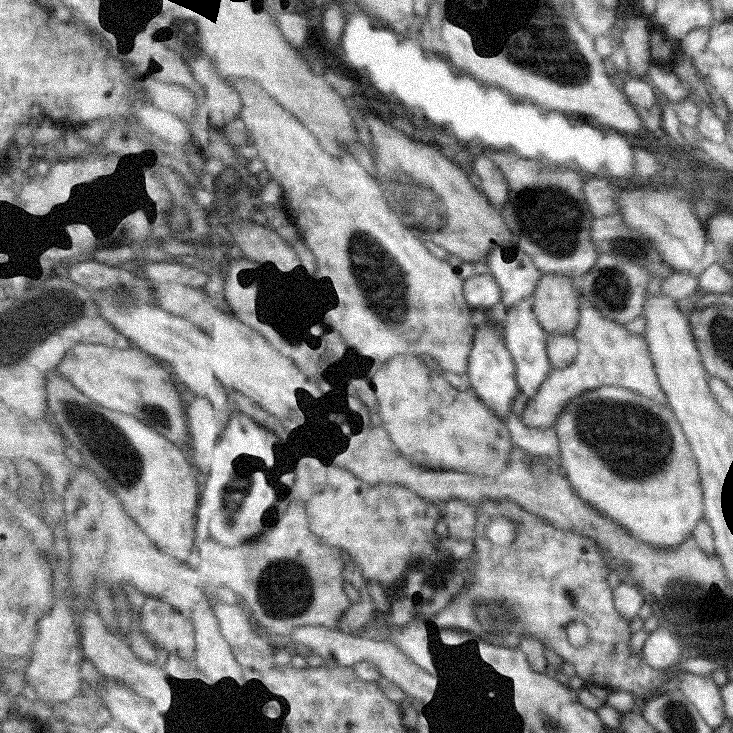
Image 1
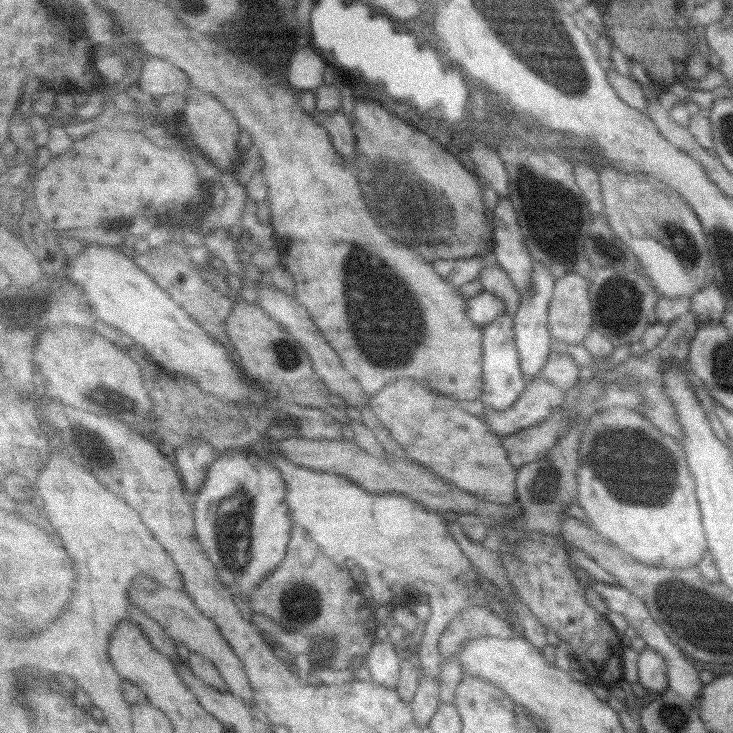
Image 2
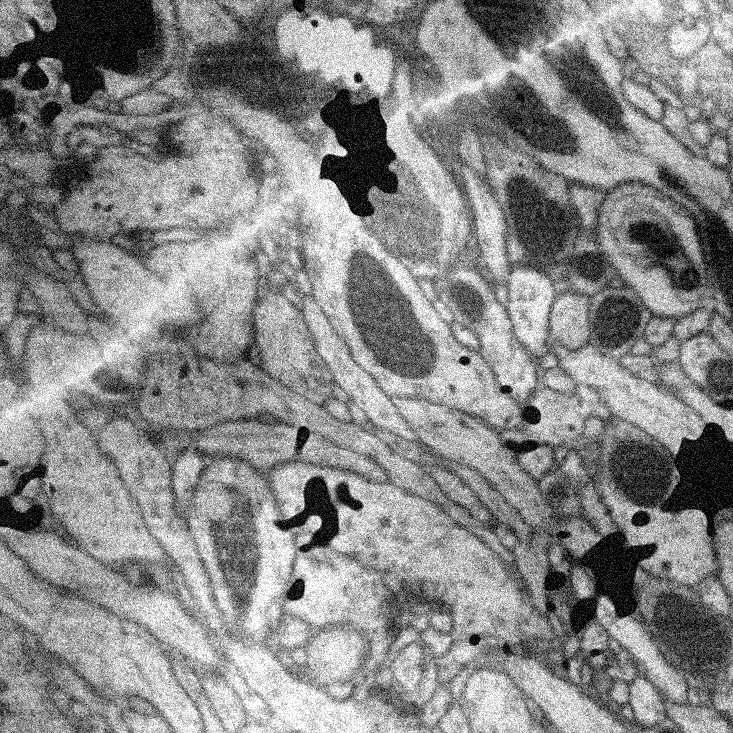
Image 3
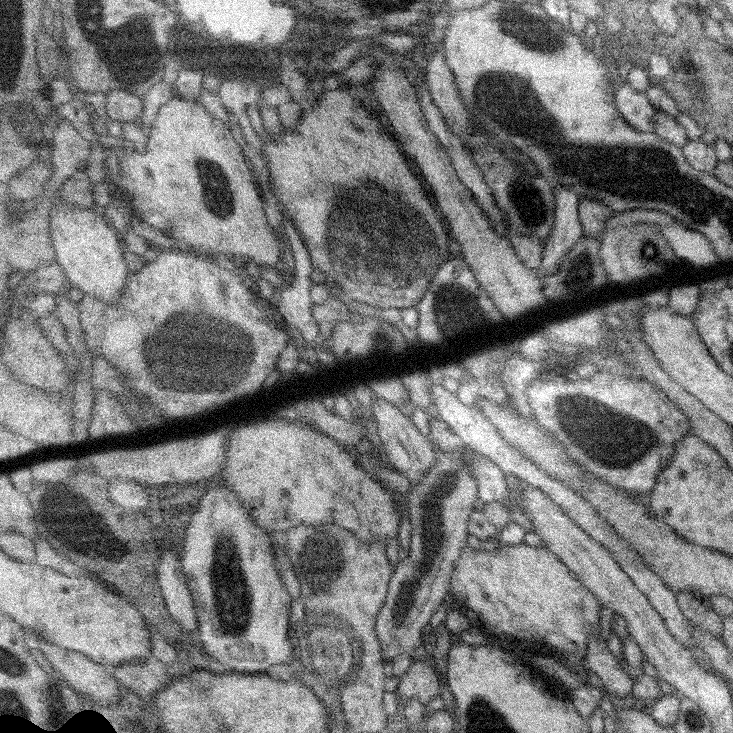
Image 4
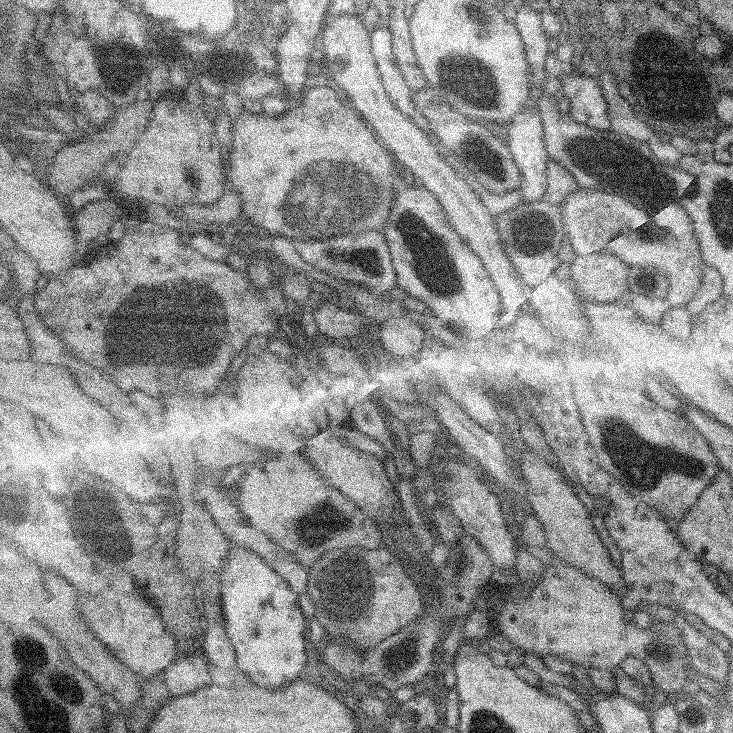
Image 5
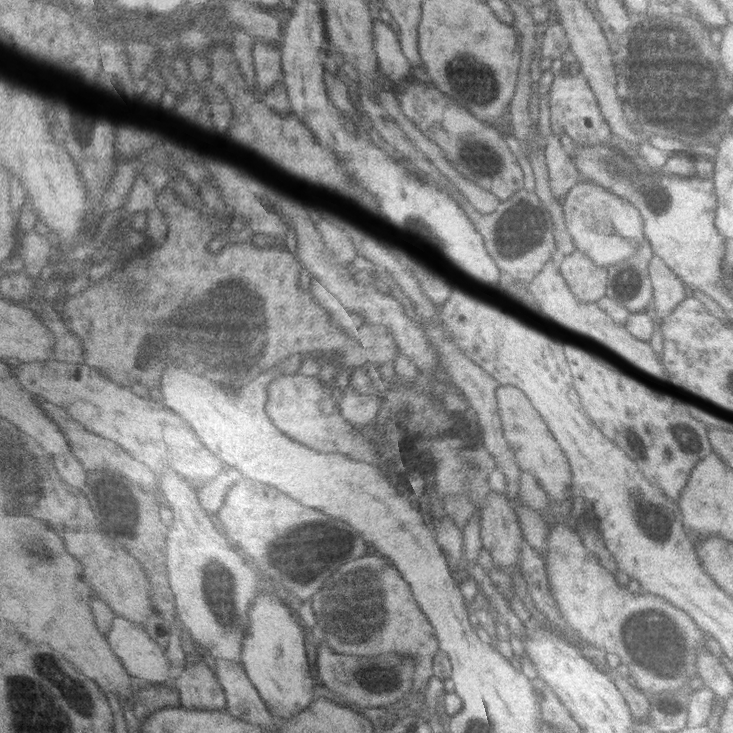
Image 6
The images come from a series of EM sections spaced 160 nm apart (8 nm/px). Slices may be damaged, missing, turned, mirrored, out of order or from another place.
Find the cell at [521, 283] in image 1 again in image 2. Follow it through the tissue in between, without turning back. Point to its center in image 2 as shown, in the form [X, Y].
[512, 252]

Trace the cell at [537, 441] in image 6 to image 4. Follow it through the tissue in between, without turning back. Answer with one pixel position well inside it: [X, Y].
[593, 563]

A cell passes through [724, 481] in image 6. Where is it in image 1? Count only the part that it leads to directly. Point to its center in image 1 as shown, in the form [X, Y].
[629, 458]

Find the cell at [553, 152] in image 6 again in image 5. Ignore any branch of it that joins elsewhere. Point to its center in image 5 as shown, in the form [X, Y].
[561, 184]

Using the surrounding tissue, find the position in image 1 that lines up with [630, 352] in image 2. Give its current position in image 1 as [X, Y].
[632, 332]

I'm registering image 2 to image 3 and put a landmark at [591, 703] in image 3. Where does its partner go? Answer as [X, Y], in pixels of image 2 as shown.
[590, 688]

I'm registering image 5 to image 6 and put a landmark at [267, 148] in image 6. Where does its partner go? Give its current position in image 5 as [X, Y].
[266, 140]

